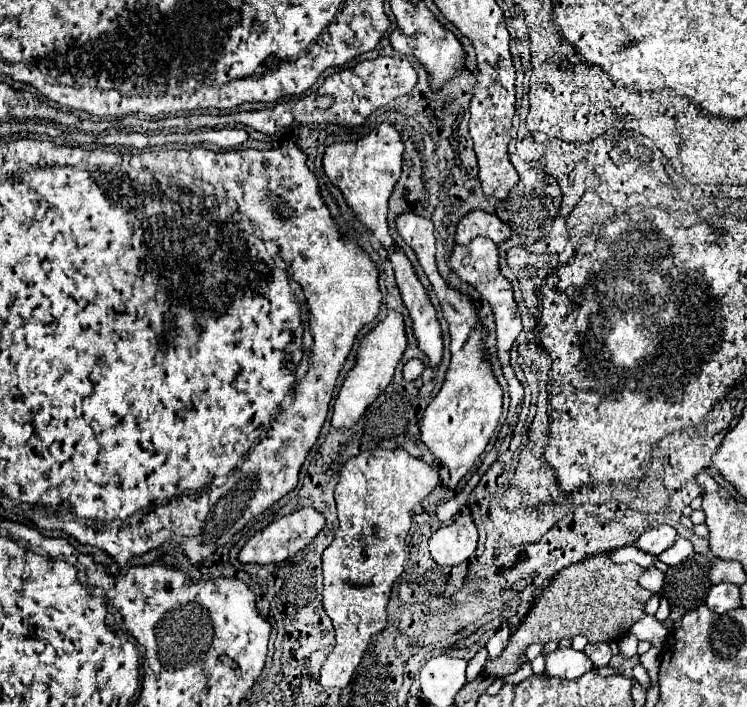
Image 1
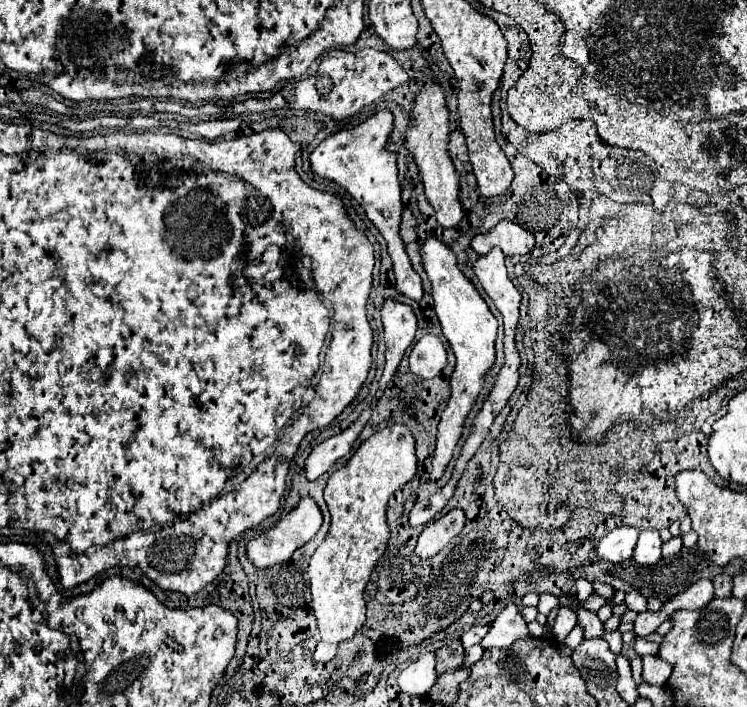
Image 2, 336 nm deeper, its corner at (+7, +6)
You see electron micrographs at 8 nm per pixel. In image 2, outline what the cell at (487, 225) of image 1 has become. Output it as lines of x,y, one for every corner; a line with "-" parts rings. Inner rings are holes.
500,220
486,234
472,238
472,248
478,254
488,254
494,246
500,246
506,256
528,254
534,248
534,236
512,220

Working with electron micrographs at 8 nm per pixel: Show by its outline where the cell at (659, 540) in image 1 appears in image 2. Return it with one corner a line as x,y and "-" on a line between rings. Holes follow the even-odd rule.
620,526
620,528
614,528
610,534
606,534
598,548
596,548
596,554
602,558
602,560
608,560
608,562
624,562
624,560
630,560
632,558
632,550
636,548
636,538
638,538
640,530
638,528
632,528
632,526

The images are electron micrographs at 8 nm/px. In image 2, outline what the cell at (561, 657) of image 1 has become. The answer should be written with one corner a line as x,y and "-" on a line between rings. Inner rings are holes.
508,604
500,610
496,620
490,626
490,632
480,642
486,650
488,648
508,648
518,640
532,638
528,632
528,622
520,614
520,608
516,604

